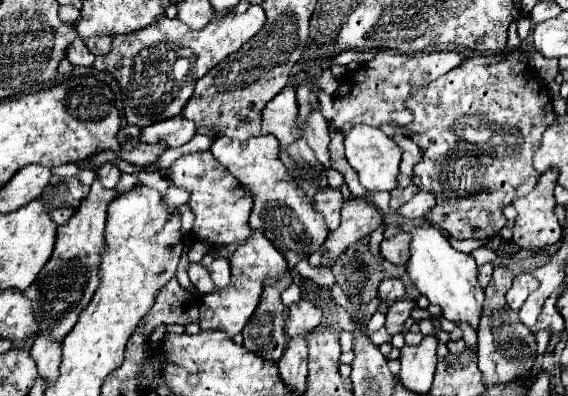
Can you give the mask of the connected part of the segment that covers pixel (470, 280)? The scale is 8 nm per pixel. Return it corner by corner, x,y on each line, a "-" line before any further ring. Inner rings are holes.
401,225
401,231
411,235
409,241
409,261
405,265
407,277
419,289
421,295
429,299
431,305
443,309
443,317
449,321
467,321
477,329
481,309
483,309
483,289
477,283
477,265
471,255
453,249
443,237
441,229
435,225

